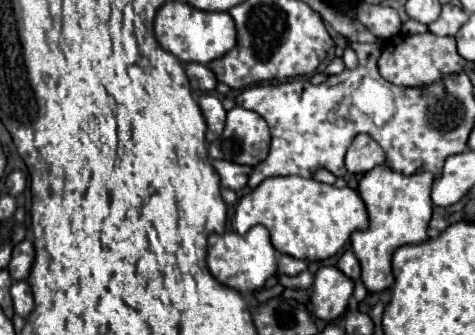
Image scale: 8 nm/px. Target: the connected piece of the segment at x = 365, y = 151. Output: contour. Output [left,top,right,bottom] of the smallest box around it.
[345,134,385,174]

